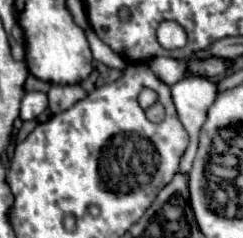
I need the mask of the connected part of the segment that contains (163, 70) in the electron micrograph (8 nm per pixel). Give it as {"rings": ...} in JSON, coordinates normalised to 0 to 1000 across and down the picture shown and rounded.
{"rings":[[[638,239],[621,265],[621,290],[630,307],[646,307],[646,324],[663,340],[679,340],[695,366],[720,357],[728,340],[753,332],[761,315],[761,273],[728,248],[695,248],[695,239]]]}

